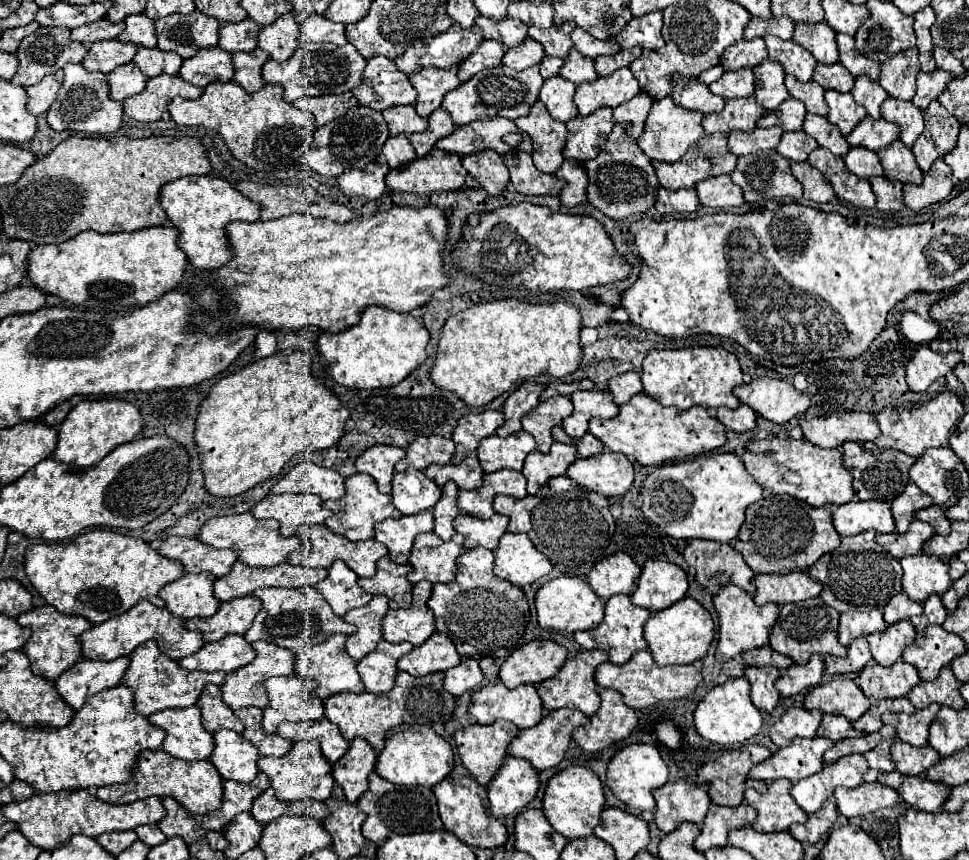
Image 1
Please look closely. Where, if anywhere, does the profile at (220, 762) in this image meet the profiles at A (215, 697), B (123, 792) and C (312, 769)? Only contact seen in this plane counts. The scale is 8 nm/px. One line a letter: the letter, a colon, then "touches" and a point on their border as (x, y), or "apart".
A: touches (228, 728)
B: touches (216, 769)
C: touches (257, 763)

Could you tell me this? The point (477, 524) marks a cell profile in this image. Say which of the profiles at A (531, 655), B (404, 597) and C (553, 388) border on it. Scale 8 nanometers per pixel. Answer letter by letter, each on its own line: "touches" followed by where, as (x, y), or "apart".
A: apart
B: apart
C: apart

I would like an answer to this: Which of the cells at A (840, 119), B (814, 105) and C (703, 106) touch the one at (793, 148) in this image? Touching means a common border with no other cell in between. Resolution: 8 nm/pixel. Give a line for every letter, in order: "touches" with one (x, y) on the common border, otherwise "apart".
A: apart
B: apart
C: apart

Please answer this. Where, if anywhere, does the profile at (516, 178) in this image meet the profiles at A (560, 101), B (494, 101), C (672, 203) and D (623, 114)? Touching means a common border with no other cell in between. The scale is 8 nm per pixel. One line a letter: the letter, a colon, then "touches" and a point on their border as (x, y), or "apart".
A: apart
B: apart
C: apart
D: apart

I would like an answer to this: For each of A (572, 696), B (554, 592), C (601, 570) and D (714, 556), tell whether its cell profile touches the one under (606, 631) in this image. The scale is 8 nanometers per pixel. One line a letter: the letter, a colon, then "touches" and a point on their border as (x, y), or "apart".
A: touches (598, 648)
B: touches (597, 625)
C: touches (618, 594)
D: apart

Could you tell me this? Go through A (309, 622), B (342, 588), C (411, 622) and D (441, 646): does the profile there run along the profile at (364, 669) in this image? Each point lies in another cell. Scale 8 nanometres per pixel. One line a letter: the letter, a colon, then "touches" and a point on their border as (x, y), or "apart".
A: apart
B: apart
C: touches (398, 642)
D: touches (402, 656)

